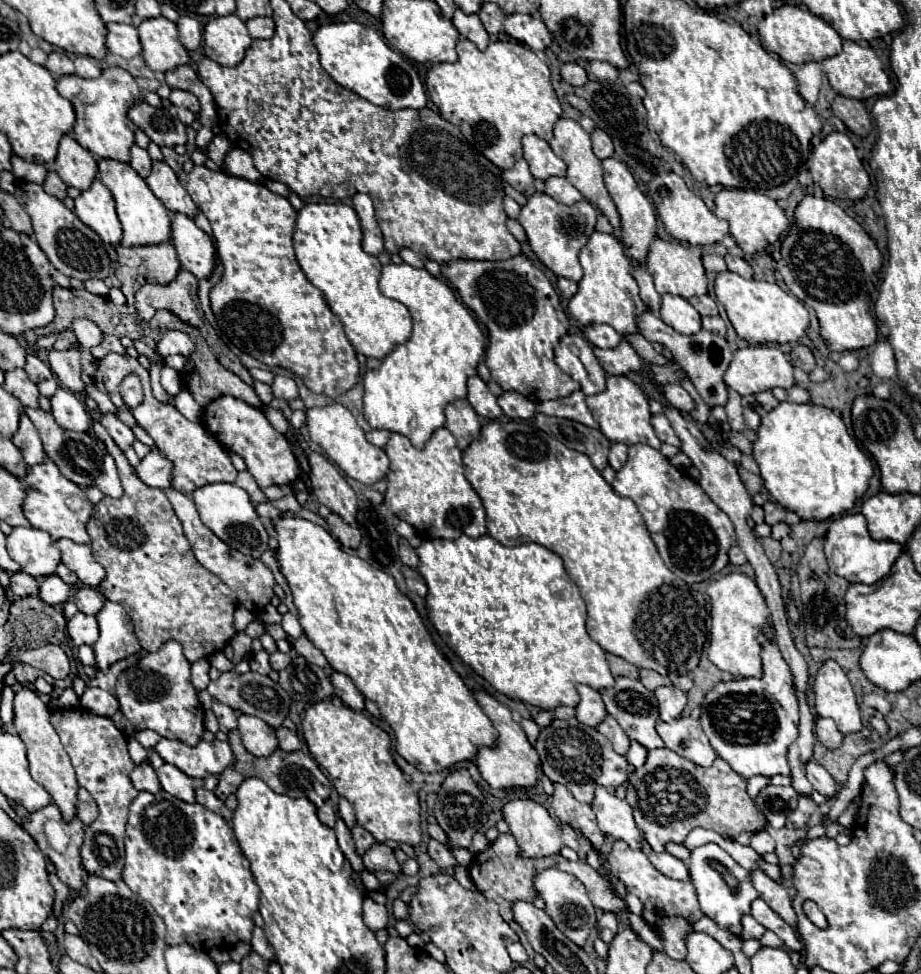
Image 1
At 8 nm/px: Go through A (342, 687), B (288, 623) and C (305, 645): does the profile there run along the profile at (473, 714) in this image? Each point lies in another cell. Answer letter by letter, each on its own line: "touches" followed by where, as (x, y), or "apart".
A: touches (352, 681)
B: touches (300, 624)
C: touches (317, 647)

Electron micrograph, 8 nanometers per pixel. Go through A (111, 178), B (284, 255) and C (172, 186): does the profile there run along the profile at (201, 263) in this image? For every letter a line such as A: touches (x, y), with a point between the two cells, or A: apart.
A: touches (171, 227)
B: touches (215, 247)
C: touches (184, 214)

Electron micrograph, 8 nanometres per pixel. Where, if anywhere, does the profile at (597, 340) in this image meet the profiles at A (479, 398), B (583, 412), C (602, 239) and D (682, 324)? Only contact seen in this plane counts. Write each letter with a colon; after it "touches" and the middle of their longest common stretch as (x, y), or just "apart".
A: apart
B: apart
C: touches (605, 324)
D: apart

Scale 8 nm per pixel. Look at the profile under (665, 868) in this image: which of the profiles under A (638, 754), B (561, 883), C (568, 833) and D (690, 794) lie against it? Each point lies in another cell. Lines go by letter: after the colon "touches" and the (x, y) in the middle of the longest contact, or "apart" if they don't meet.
A: apart
B: apart
C: apart
D: touches (655, 851)

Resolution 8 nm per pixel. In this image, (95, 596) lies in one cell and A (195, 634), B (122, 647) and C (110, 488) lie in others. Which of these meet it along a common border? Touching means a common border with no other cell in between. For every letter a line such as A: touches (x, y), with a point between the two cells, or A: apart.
A: touches (101, 593)
B: touches (100, 608)
C: apart

